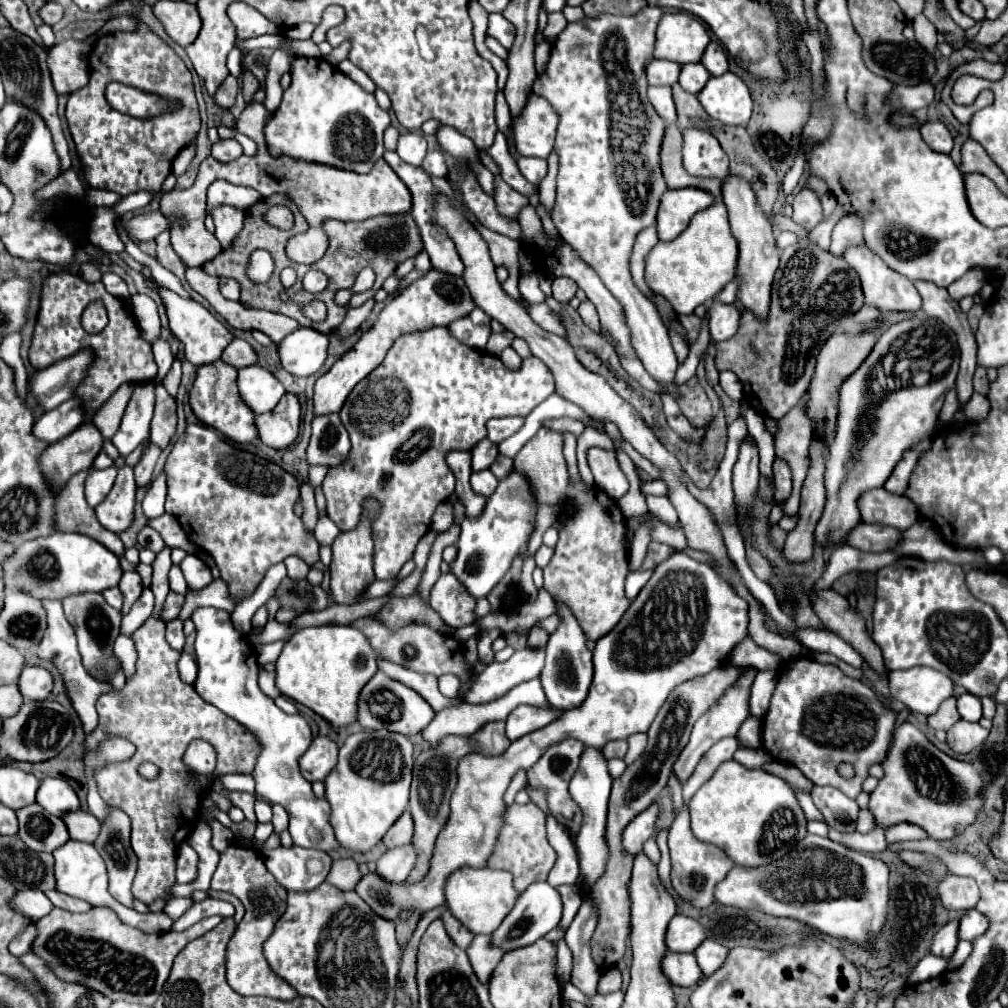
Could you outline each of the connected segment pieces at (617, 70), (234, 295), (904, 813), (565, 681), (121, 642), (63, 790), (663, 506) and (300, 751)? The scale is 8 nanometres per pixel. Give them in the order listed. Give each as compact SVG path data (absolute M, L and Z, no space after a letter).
M648 5L636 15L612 15L600 13L598 17L584 17L576 23L568 23L556 37L546 71L538 75L532 91L548 99L560 113L560 125L556 135L556 151L560 155L556 203L552 209L552 221L562 239L594 267L610 293L624 309L626 325L630 329L632 347L642 361L644 369L664 385L664 391L676 395L672 385L678 359L670 345L670 337L654 303L634 285L630 275L630 255L636 235L656 223L656 213L662 193L668 189L660 169L660 149L666 131L666 121L656 113L646 95L646 65L654 59L654 35L664 11Z
M222 279L222 295L226 299L238 301L240 299L240 283L234 279Z
M904 721L896 729L894 745L888 749L880 765L884 769L884 777L878 781L878 787L870 795L870 813L874 815L876 827L866 835L858 831L844 835L830 829L830 839L858 851L880 853L888 847L884 839L888 827L898 823L914 823L922 827L932 839L948 841L970 827L984 805L982 775L968 761L954 759L932 745L926 735L910 721Z
M556 601L556 613L560 617L560 625L554 633L550 633L546 645L546 665L542 669L540 679L550 705L558 705L558 709L572 709L578 707L588 695L588 687L592 683L594 673L592 651L586 647L588 637L584 635L574 613L570 613L570 607L562 601Z
M120 635L114 643L114 655L120 659L120 663L126 671L126 677L130 677L134 673L134 665L136 665L136 649L134 649L132 639L126 635Z
M44 779L38 789L36 801L58 817L80 809L80 799L66 779Z
M646 495L646 503L648 503L648 511L652 511L658 517L662 517L666 521L666 525L670 525L670 527L676 525L678 515L676 515L674 505L670 505L670 499L656 497L656 495Z
M196 609L192 615L196 625L196 661L198 661L198 679L196 693L210 705L218 707L224 715L238 721L246 731L250 731L260 743L260 753L256 759L256 767L252 777L256 781L256 793L270 801L278 803L290 815L290 835L294 845L310 847L320 851L334 851L340 843L334 837L334 829L330 825L330 803L326 799L318 799L312 793L310 781L306 781L300 773L298 759L306 753L312 743L312 731L308 723L300 715L288 715L274 705L270 697L266 697L258 687L258 661L254 651L250 649L246 635L238 633L232 627L230 613L222 609Z

